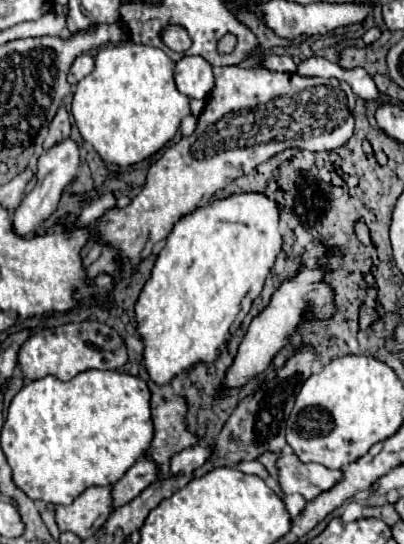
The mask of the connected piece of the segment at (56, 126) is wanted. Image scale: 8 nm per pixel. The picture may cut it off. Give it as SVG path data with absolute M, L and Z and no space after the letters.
M59 108L57 114L55 114L55 118L53 118L53 122L49 124L49 134L47 134L45 142L43 142L43 148L49 150L49 148L53 148L55 144L59 144L59 142L63 142L65 138L69 138L69 130L71 130L69 114L67 114L65 108Z

